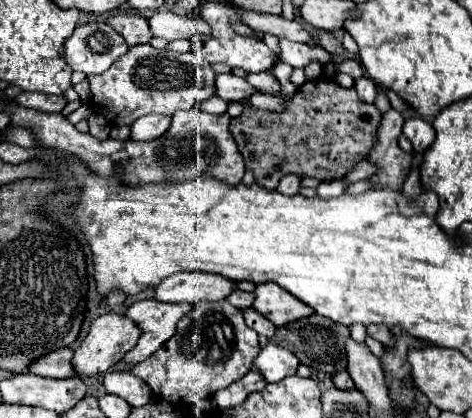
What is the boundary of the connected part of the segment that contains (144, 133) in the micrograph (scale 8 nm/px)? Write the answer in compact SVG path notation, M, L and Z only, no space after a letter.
M147 114L143 118L137 118L131 124L131 138L133 140L153 140L153 138L159 138L161 134L165 134L169 126L171 126L169 116Z

